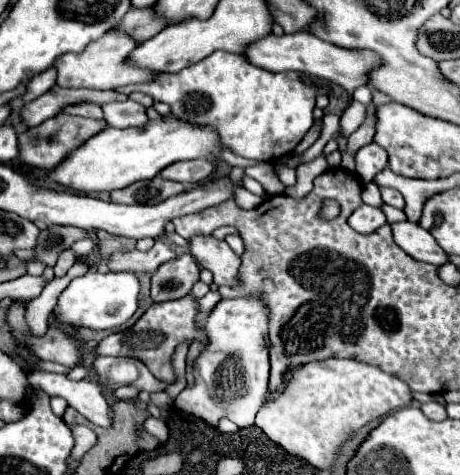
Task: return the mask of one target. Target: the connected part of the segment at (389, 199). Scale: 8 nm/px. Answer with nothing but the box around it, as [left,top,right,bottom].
[381,188,405,210]

